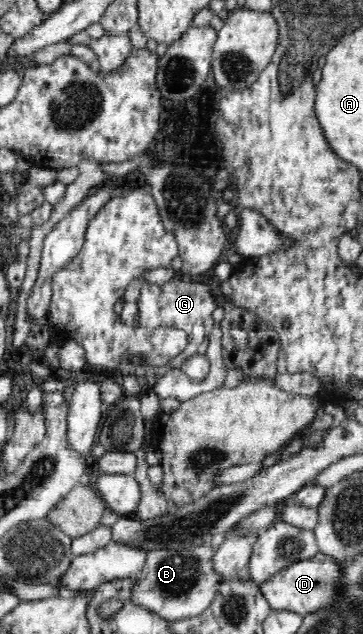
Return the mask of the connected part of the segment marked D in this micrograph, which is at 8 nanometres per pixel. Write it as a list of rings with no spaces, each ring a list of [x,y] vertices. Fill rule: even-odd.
[[[322,552],[278,570],[259,584],[259,589],[274,610],[290,610],[305,615],[326,606],[334,598],[334,582],[338,578],[338,562]]]

